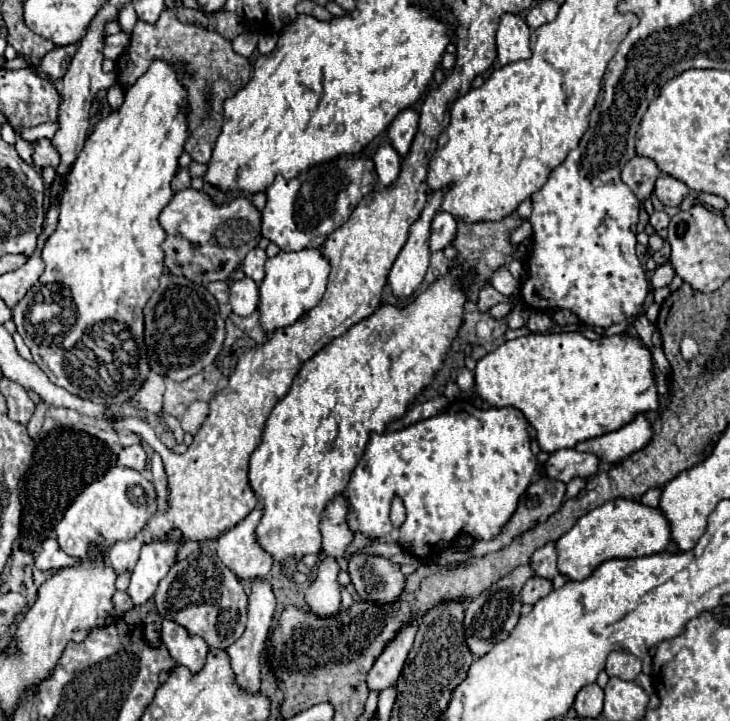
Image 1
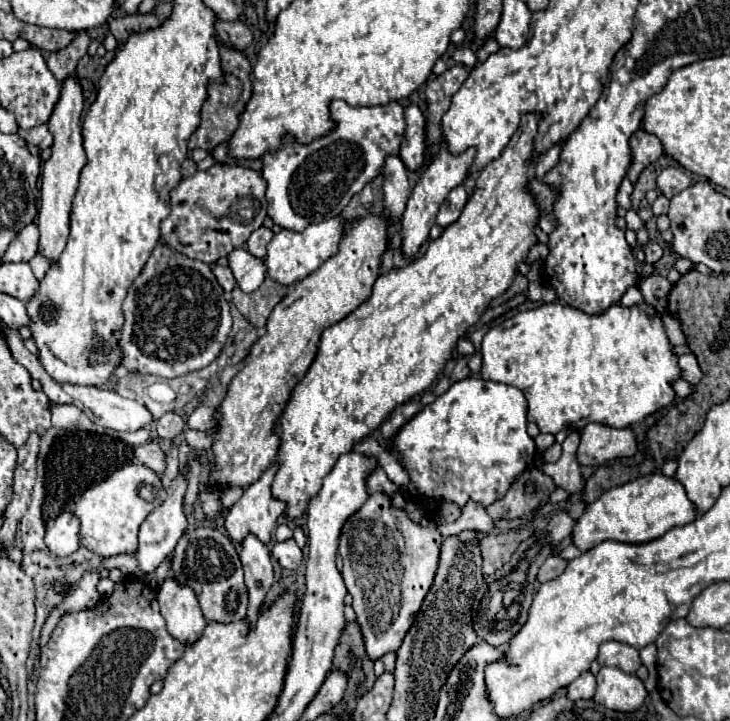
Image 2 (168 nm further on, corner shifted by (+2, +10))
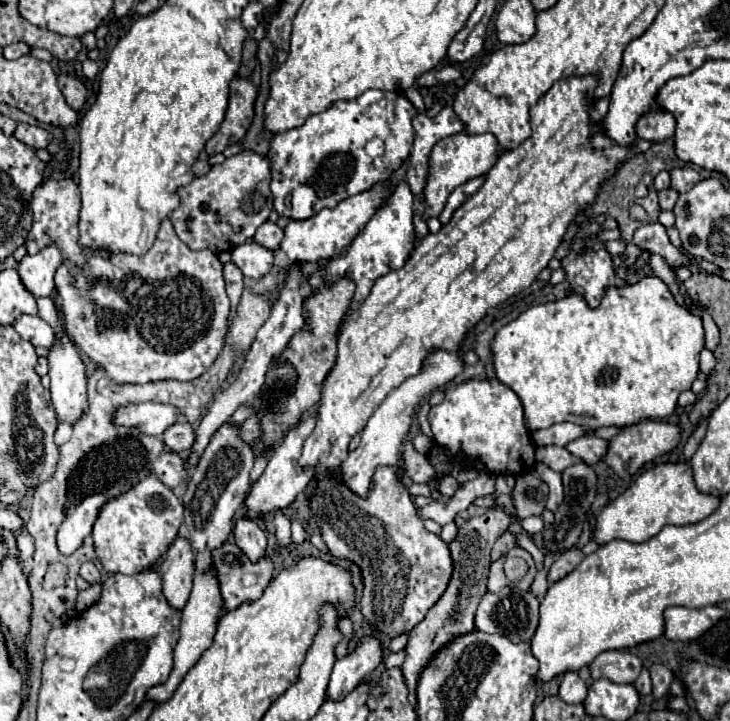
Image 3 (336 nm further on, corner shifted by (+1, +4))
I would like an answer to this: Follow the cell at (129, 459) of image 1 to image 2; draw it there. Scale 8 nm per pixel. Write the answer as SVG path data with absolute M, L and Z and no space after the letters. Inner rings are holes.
M151 441L147 445L135 447L133 453L135 453L135 459L139 459L149 469L153 469L157 475L165 473L165 451L157 443Z

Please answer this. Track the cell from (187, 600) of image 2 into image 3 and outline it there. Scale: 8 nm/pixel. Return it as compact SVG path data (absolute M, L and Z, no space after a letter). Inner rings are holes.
M178 535L176 541L168 547L164 561L160 565L162 589L166 601L172 609L182 611L192 593L194 581L194 551L184 535Z

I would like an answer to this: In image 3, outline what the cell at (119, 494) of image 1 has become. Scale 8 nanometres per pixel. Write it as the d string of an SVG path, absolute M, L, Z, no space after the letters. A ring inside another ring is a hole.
M146 475L126 493L106 501L92 529L94 551L110 573L132 575L152 567L178 537L182 525L182 503L158 477Z

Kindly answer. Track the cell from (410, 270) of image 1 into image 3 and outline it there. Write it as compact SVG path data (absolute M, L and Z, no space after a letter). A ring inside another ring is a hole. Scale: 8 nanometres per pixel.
M456 133L456 135L450 135L446 139L440 139L436 143L436 147L432 149L432 155L430 155L430 169L428 169L428 181L426 181L426 187L424 187L424 213L422 213L422 219L428 221L432 217L438 217L450 197L450 193L474 179L474 177L482 177L486 175L486 171L496 163L496 157L498 155L498 143L494 139L494 135L490 133L484 133L484 135L466 135L466 133Z

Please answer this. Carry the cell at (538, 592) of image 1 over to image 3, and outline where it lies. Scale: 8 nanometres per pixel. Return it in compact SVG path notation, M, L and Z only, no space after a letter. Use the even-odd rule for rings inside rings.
M570 549L570 551L566 551L564 555L560 555L560 557L552 563L552 567L550 567L550 571L548 571L548 583L556 583L556 581L560 581L562 577L566 577L582 559L584 559L584 555L582 555L582 551L578 551L578 549Z

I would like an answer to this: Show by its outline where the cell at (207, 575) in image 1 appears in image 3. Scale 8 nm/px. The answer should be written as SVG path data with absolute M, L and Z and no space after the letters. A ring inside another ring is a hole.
M228 541L222 547L212 551L212 569L220 585L224 611L236 611L242 603L254 603L256 599L262 597L264 589L272 579L272 563L268 557L260 563L250 563L250 559L234 543L228 543Z

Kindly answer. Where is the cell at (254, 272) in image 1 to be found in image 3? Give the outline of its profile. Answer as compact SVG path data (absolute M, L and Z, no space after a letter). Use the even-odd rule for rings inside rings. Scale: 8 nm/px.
M266 221L262 227L258 227L258 231L256 231L256 235L254 235L254 241L256 241L258 245L262 245L264 249L274 251L274 249L278 249L278 245L280 245L280 241L282 241L282 235L284 235L284 231L282 231L276 223Z

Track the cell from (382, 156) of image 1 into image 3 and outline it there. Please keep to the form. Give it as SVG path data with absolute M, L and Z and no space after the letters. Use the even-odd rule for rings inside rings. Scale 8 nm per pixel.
M400 181L398 187L394 189L394 193L390 195L388 203L376 211L376 215L368 221L366 229L354 239L354 243L350 245L350 251L346 253L346 257L338 257L338 259L330 259L326 271L318 271L316 275L310 277L310 285L314 289L322 287L328 281L334 281L342 275L348 275L356 281L356 293L354 293L354 303L348 311L354 313L358 309L358 305L368 297L374 281L390 271L400 269L406 259L410 257L410 251L414 249L414 227L412 227L412 203L414 203L414 195L408 187L406 181Z

